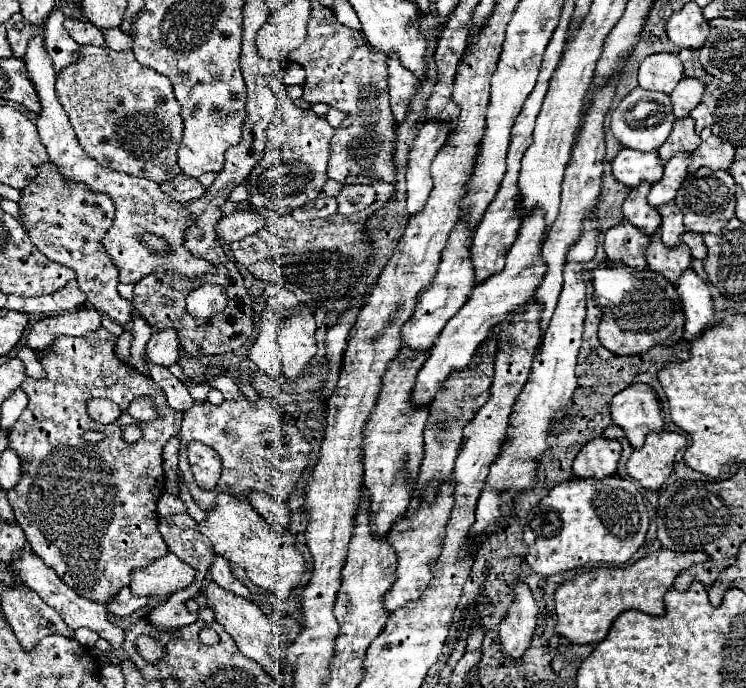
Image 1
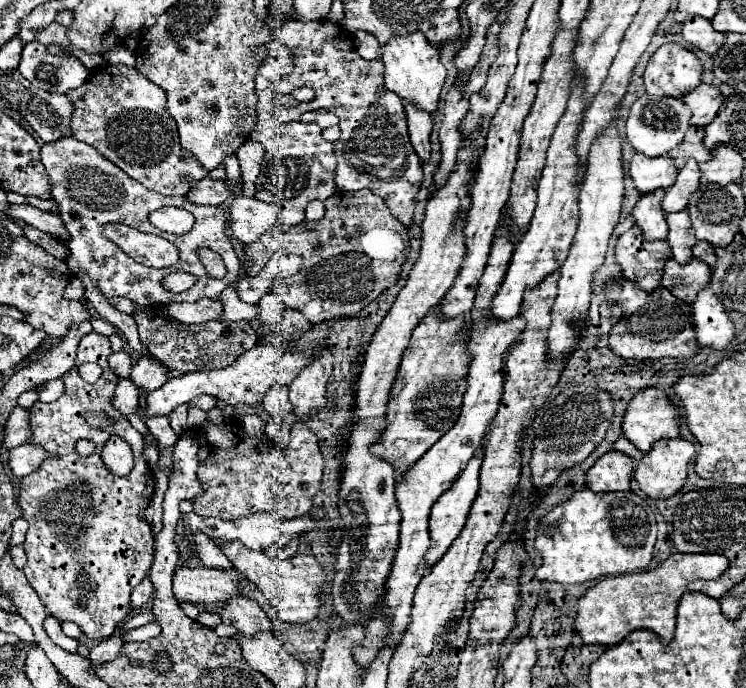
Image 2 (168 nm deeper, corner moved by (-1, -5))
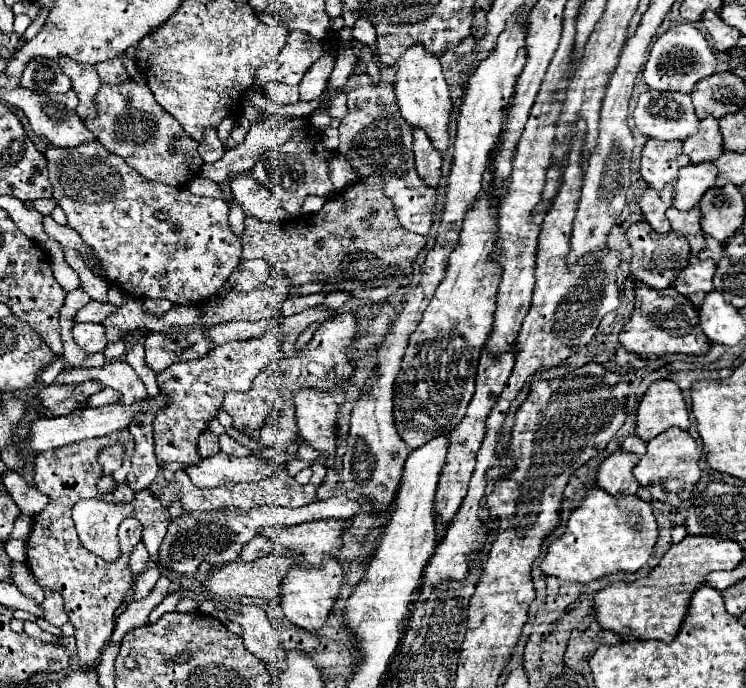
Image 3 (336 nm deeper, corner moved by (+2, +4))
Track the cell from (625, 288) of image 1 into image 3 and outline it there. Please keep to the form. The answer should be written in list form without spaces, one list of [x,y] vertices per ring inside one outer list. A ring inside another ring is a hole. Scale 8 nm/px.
[[[637,286],[635,288],[635,312],[633,318],[625,324],[625,330],[619,334],[619,342],[629,350],[643,358],[647,356],[661,356],[661,354],[687,354],[687,356],[701,356],[707,354],[711,342],[703,336],[699,328],[699,314],[697,308],[675,288],[667,288],[663,292],[655,288]]]

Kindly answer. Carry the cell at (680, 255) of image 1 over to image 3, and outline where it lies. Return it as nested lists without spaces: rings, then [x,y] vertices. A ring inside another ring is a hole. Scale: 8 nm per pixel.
[[[697,260],[689,262],[689,266],[679,274],[675,280],[675,288],[691,300],[691,304],[701,306],[707,292],[713,290],[713,274],[715,274],[715,262],[713,260]]]

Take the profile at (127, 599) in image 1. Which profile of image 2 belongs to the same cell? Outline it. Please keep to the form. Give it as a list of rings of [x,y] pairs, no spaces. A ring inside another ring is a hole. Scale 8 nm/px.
[[[144,579],[134,591],[132,591],[132,609],[146,607],[150,603],[150,597],[154,593],[154,585],[150,579]]]

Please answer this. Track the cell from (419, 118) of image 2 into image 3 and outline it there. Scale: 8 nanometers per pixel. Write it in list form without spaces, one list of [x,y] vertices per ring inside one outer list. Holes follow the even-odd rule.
[[[421,128],[413,130],[413,154],[419,178],[425,180],[427,186],[437,188],[441,180],[441,156]]]

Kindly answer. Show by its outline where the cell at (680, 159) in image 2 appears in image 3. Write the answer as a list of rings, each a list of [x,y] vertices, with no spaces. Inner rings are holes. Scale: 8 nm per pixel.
[[[713,116],[701,120],[699,132],[683,142],[683,152],[691,158],[693,164],[717,160],[725,152],[723,134],[719,132],[719,120]]]

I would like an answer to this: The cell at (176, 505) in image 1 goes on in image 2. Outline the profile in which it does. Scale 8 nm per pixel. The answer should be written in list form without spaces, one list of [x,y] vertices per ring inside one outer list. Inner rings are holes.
[[[184,513],[182,515],[182,523],[184,523],[184,527],[188,531],[200,529],[200,531],[208,533],[208,537],[212,537],[212,539],[224,539],[224,541],[240,539],[246,547],[260,549],[260,551],[268,549],[272,543],[288,543],[296,535],[316,529],[316,523],[310,519],[310,515],[304,515],[304,517],[288,521],[288,519],[282,519],[276,513],[256,513],[254,517],[242,517],[242,519],[236,519],[236,521],[222,521],[222,519],[212,519],[212,517],[198,517],[196,513]]]

